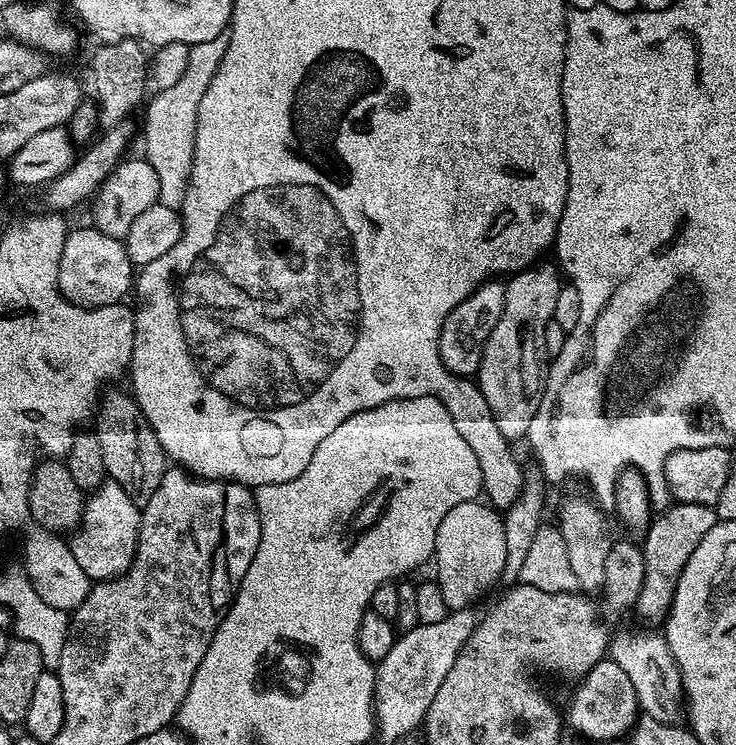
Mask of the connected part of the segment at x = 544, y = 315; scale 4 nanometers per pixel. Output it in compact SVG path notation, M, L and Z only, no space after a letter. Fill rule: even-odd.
M537 262L523 272L517 272L511 277L512 281L504 284L504 313L494 326L490 338L484 347L478 383L486 402L490 402L493 418L498 422L498 430L510 442L527 437L530 422L534 414L538 414L538 406L544 397L544 381L546 379L546 353L544 349L544 335L547 324L552 322L554 306L558 302L558 294L562 287L562 276L557 265Z

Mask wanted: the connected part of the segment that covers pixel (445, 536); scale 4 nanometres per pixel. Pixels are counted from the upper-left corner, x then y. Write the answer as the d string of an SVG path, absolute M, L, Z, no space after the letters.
M479 499L454 506L454 510L442 518L442 526L438 526L438 538L434 538L434 583L442 590L442 598L450 610L473 607L479 596L486 595L495 584L497 586L501 583L503 568L506 566L506 531L503 522L503 515L497 509Z

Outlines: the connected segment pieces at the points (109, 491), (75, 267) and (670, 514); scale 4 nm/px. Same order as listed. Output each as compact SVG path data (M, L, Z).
M111 478L105 479L104 483L85 499L84 517L80 520L80 527L70 536L70 554L78 558L78 566L86 570L89 580L112 580L128 571L136 553L141 511L141 505L135 504L130 494L126 494L126 490L122 490L122 486L118 486L118 482Z
M94 226L73 227L69 231L58 266L58 286L66 299L83 308L119 304L127 292L129 295L133 284L134 265L126 254L123 240L110 238L110 234L102 234L102 230Z
M673 503L671 507L661 516L659 513L642 536L646 578L642 578L642 590L638 593L634 612L637 612L648 626L659 625L667 617L668 608L674 602L674 594L678 590L678 578L682 578L682 570L686 562L690 562L690 554L698 550L698 542L702 542L702 538L706 538L706 534L714 530L718 523L713 506Z

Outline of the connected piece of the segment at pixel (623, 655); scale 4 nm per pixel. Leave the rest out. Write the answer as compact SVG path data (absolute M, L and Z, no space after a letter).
M641 629L620 630L617 634L613 633L609 639L609 659L616 661L618 666L629 675L643 715L654 718L655 721L673 723L677 719L676 704L681 705L684 700L681 671L678 670L677 663L670 654L669 644L664 640L663 635Z

